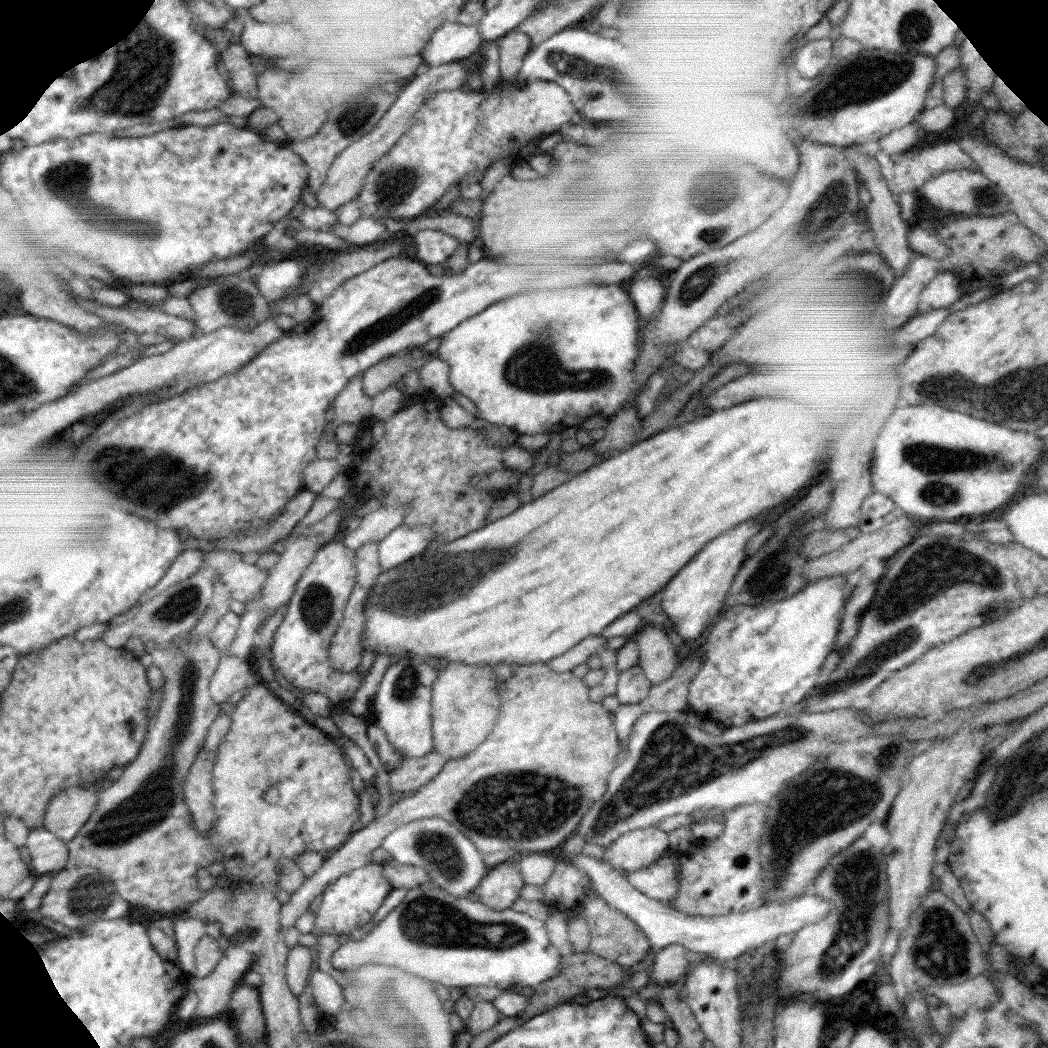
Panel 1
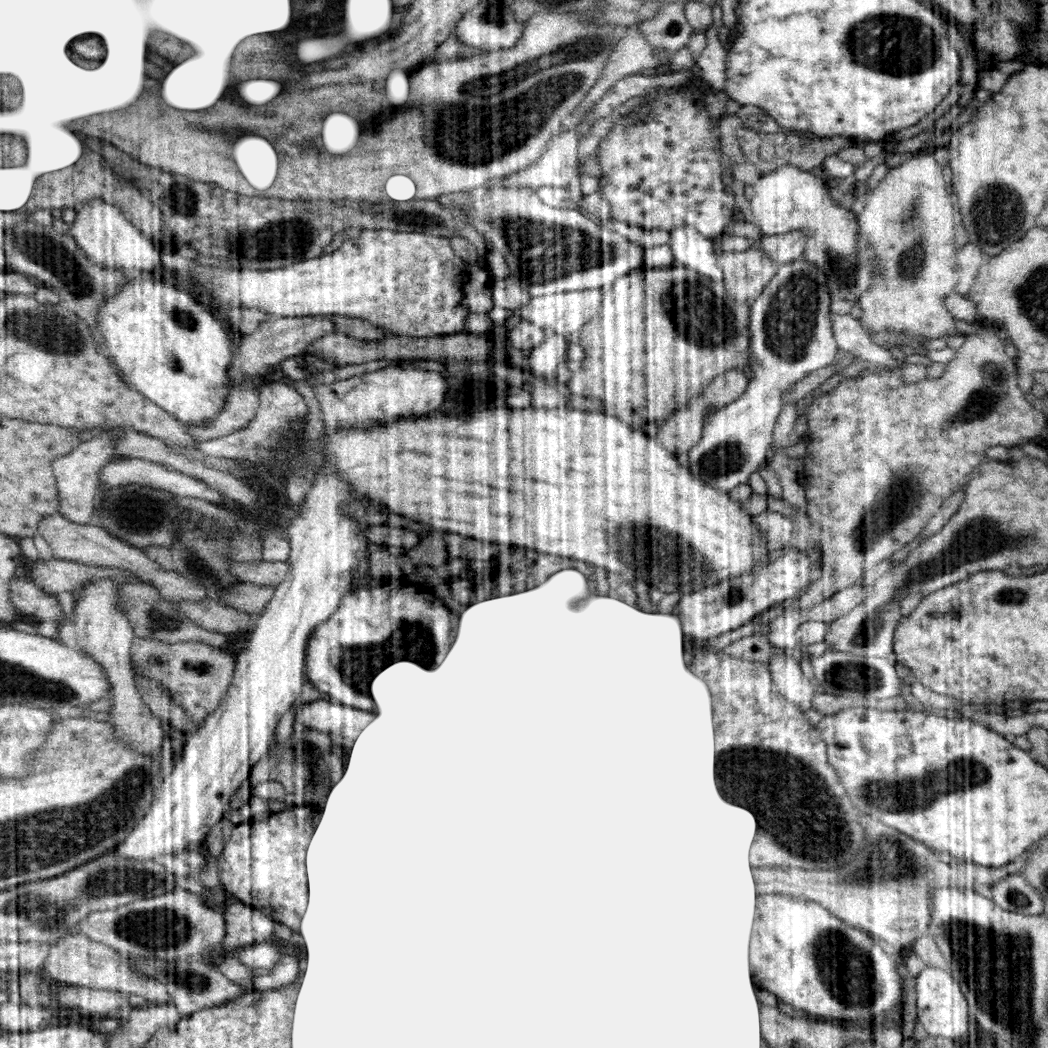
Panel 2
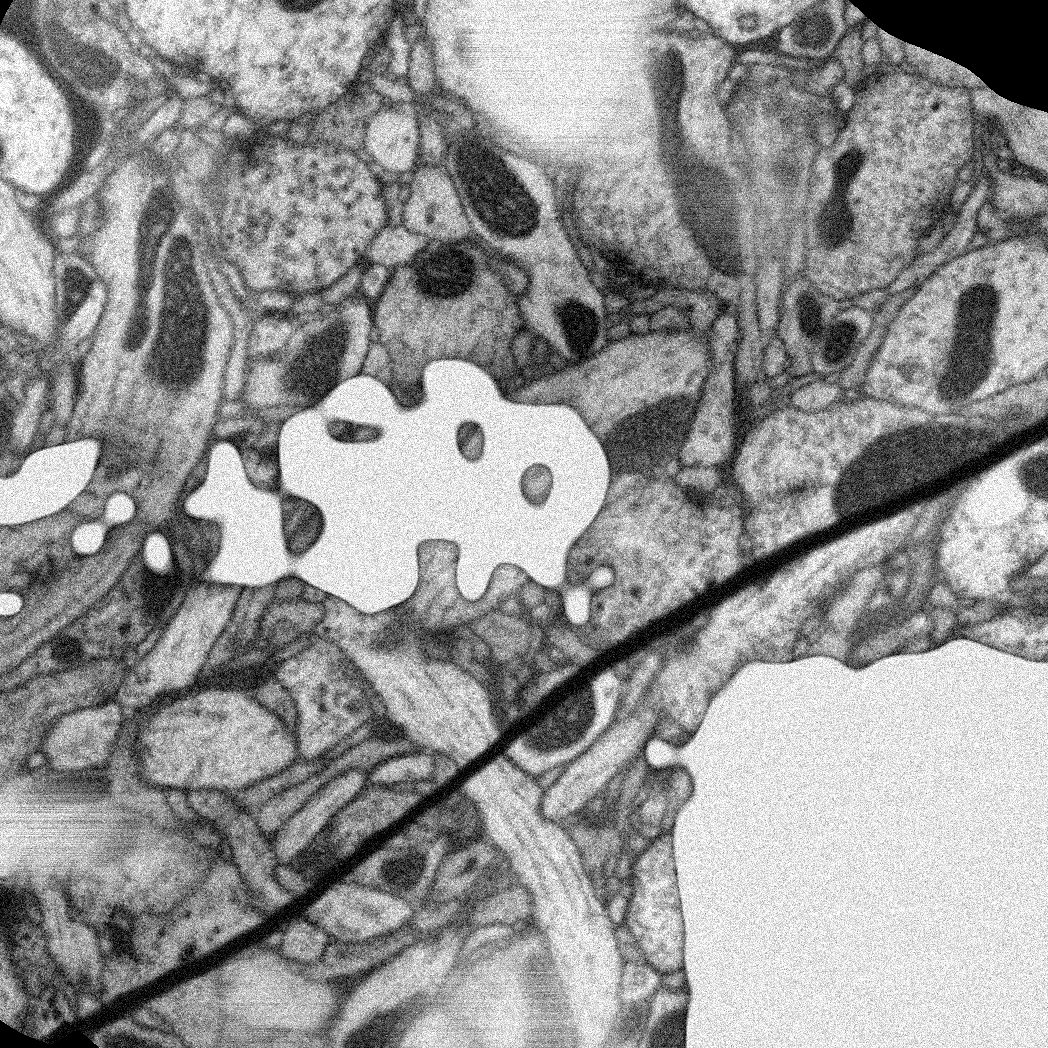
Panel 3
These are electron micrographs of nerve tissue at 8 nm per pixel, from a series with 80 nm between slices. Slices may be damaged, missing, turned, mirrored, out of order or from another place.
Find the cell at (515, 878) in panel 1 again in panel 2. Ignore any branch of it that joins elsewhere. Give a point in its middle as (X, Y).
(790, 248)

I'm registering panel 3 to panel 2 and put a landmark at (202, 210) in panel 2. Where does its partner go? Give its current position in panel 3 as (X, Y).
(90, 635)

